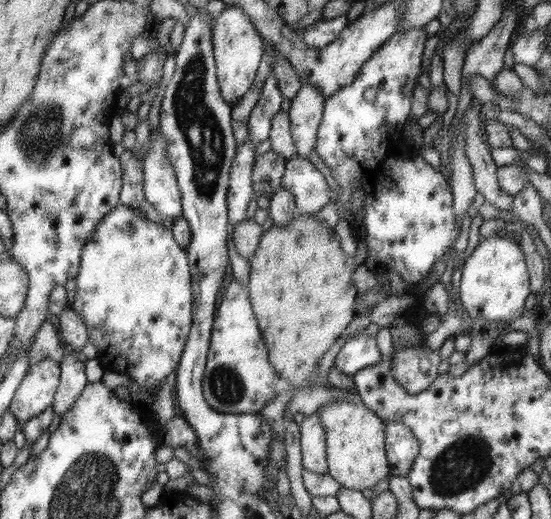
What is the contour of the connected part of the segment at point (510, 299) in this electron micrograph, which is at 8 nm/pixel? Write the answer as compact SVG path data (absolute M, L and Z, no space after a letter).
M496 232L487 238L481 237L471 256L462 264L460 299L469 317L483 317L490 321L520 317L525 312L528 295L528 269L521 247Z

